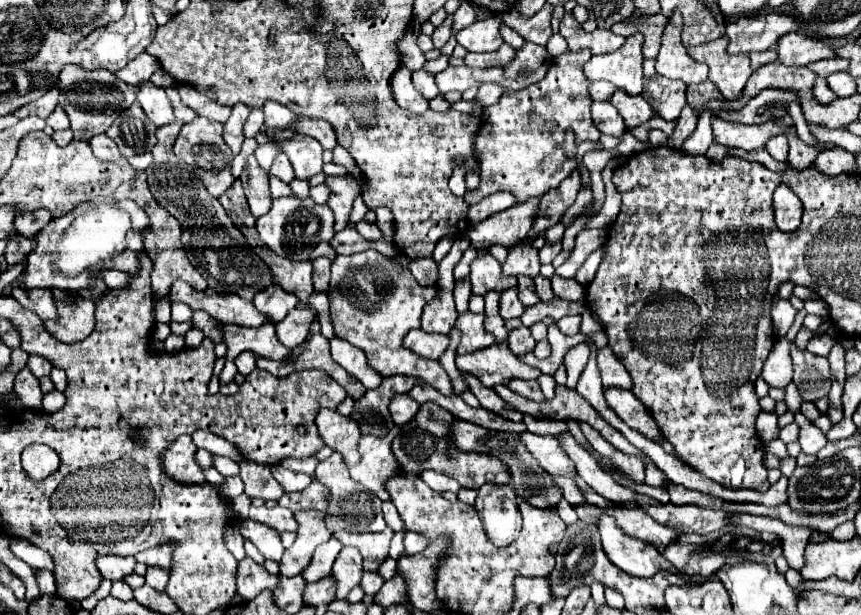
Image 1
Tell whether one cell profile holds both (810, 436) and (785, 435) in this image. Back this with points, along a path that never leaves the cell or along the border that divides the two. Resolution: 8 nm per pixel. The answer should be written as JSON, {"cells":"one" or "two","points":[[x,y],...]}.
{"cells":"two","points":[[794,421],[796,422],[796,424],[800,426],[800,434],[798,437],[798,441]]}

